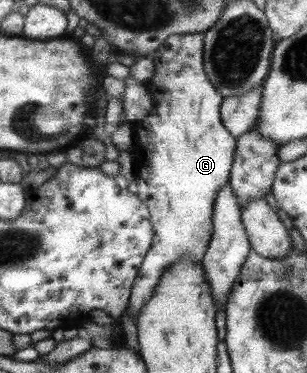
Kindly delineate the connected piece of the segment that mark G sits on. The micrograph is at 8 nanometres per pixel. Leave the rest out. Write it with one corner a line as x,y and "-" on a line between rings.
205,33
172,35
158,48
152,58
155,62
155,76
147,84
150,94
154,97
154,111
142,121
142,135
138,142
141,149
138,161
137,194
149,206
152,213
155,237
153,247
141,265
141,274
131,294
127,312
138,324
143,308
154,298
157,286
169,268
172,268
182,256
190,256
193,262
203,262
214,234
214,211
217,198
222,189
230,183
233,164
237,151
237,137
224,125
221,108
224,97
210,83
206,75
204,57

